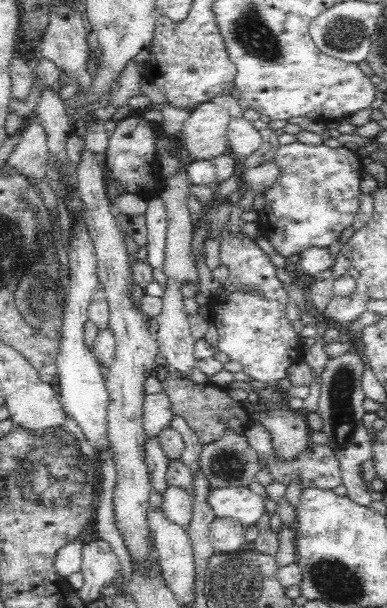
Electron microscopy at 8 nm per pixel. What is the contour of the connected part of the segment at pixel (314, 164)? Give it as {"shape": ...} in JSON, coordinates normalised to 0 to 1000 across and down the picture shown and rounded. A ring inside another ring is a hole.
{"shape":[[[762,235],[724,240],[711,262],[724,273],[724,293],[685,316],[685,339],[667,349],[672,388],[687,390],[711,414],[736,424],[806,406],[853,408],[881,391],[884,382],[915,367],[930,336],[930,296],[941,285],[933,260],[922,250],[891,242],[850,243],[835,235],[819,240]]]}

